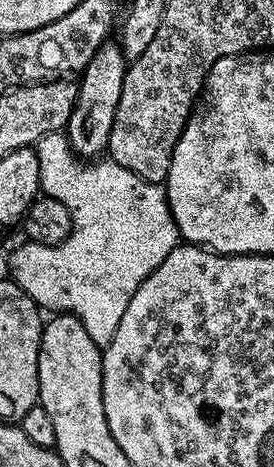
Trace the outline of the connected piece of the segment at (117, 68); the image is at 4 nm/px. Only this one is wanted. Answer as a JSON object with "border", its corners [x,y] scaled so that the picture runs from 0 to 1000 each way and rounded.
{"border":[[[394,86],[369,94],[361,107],[336,120],[332,133],[296,156],[277,223],[237,272],[255,317],[277,332],[347,338],[394,319],[405,270],[416,268],[420,236],[431,233],[460,152],[464,122],[453,105],[423,88]]]}

